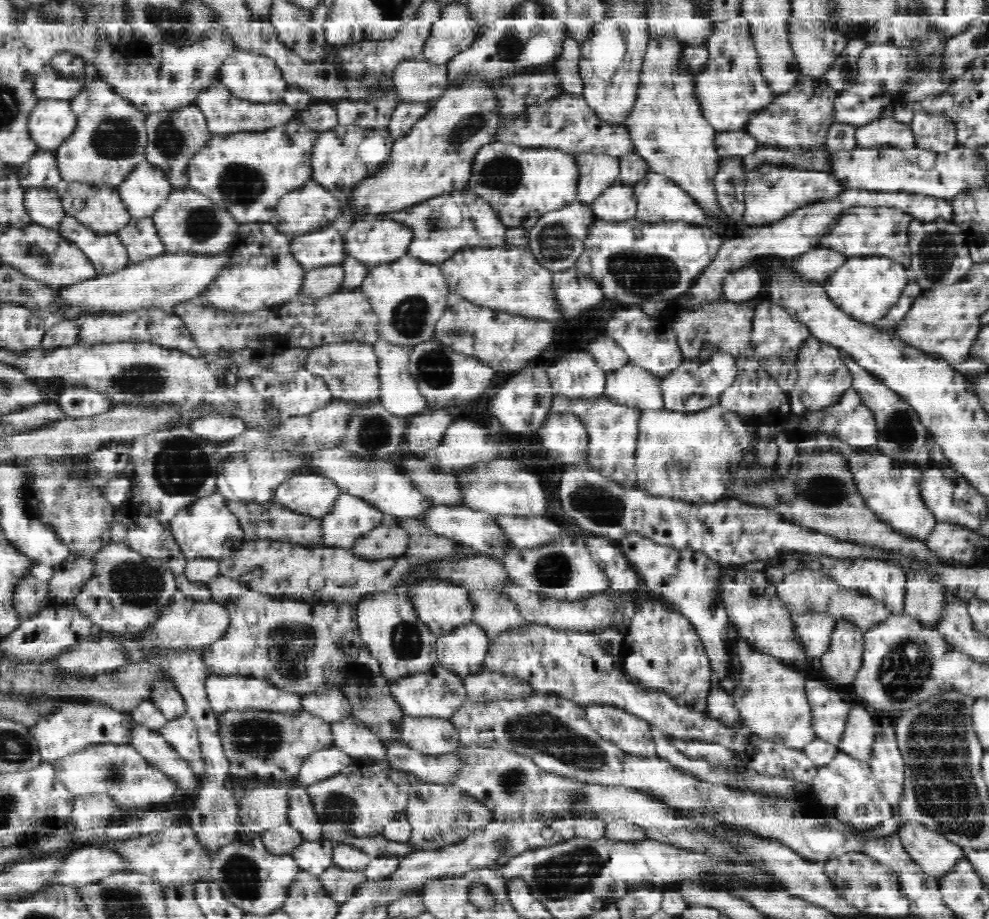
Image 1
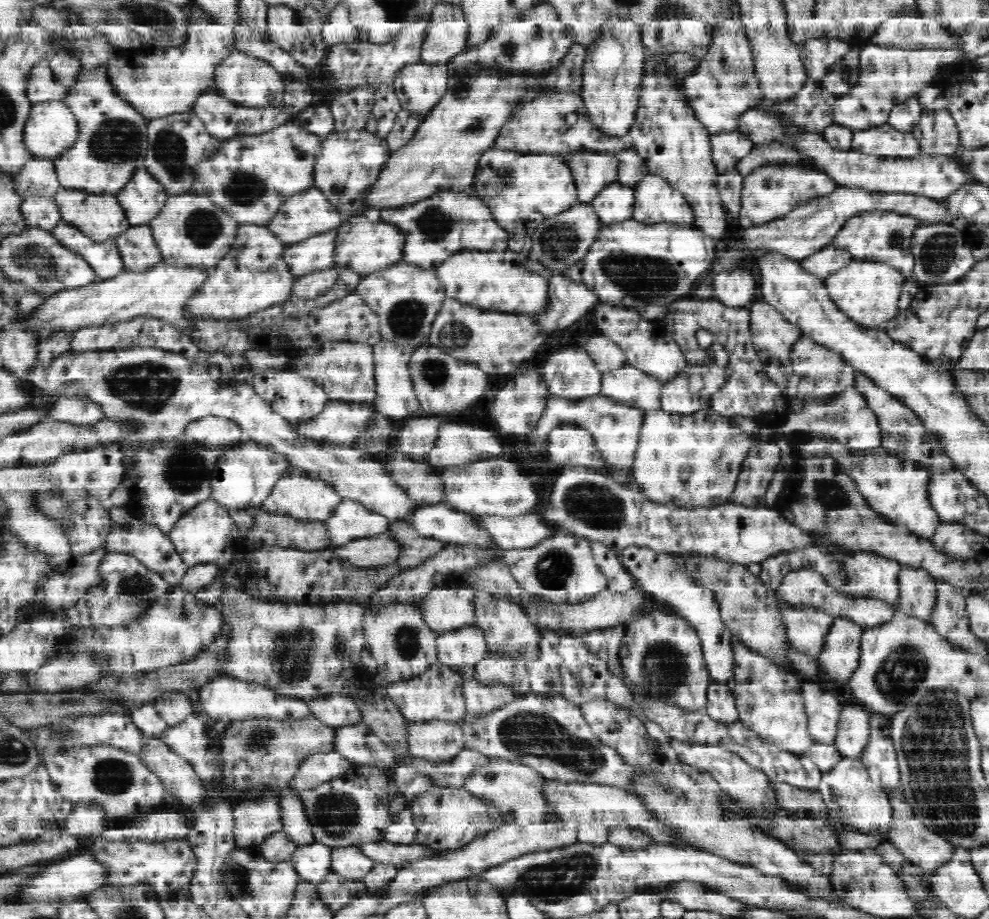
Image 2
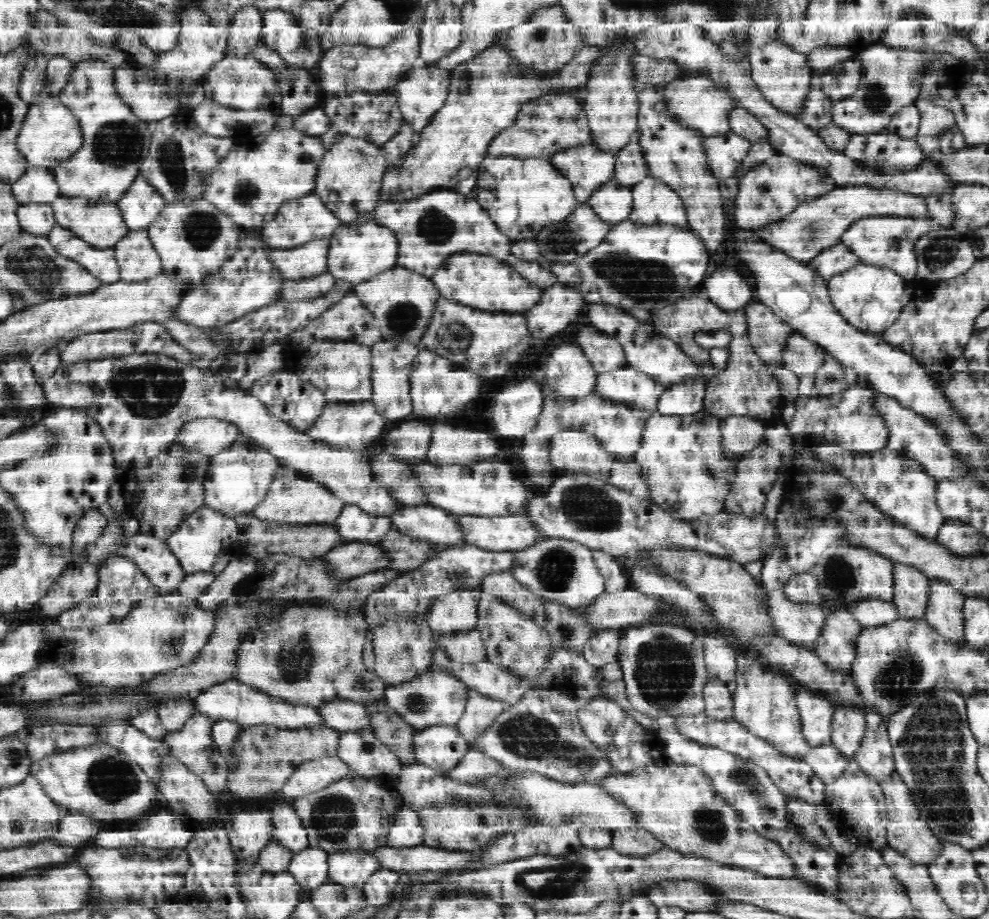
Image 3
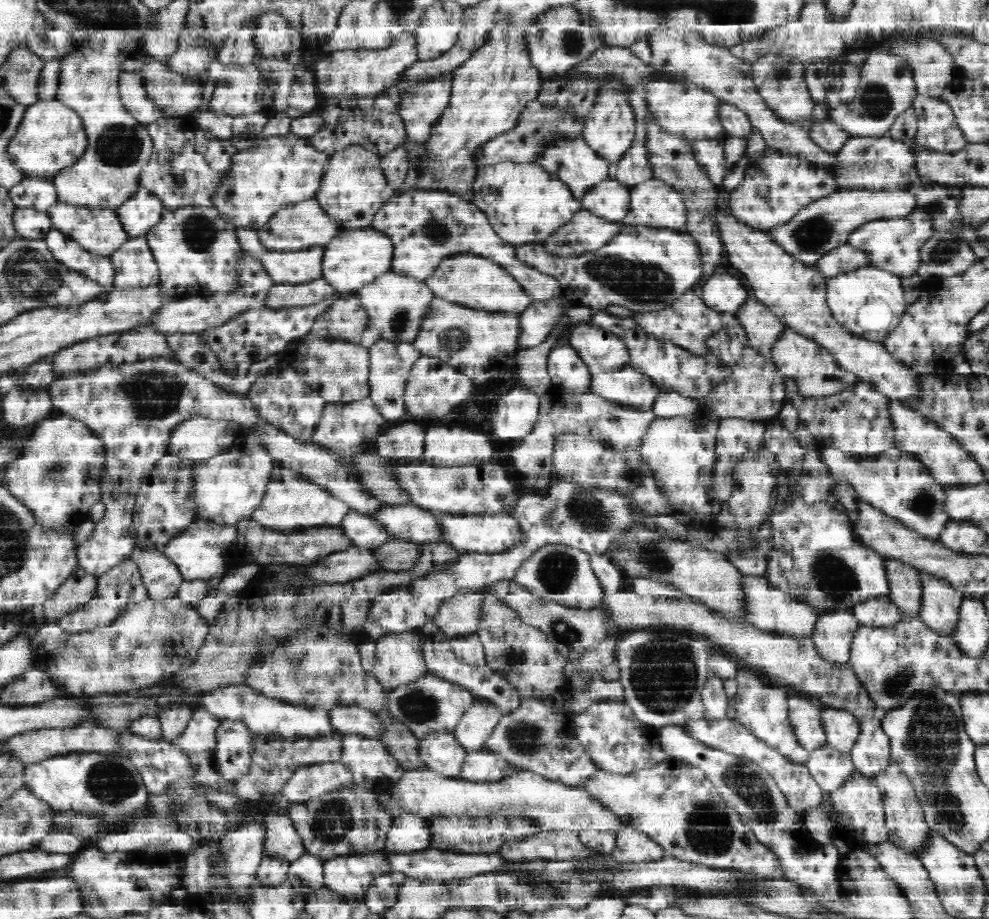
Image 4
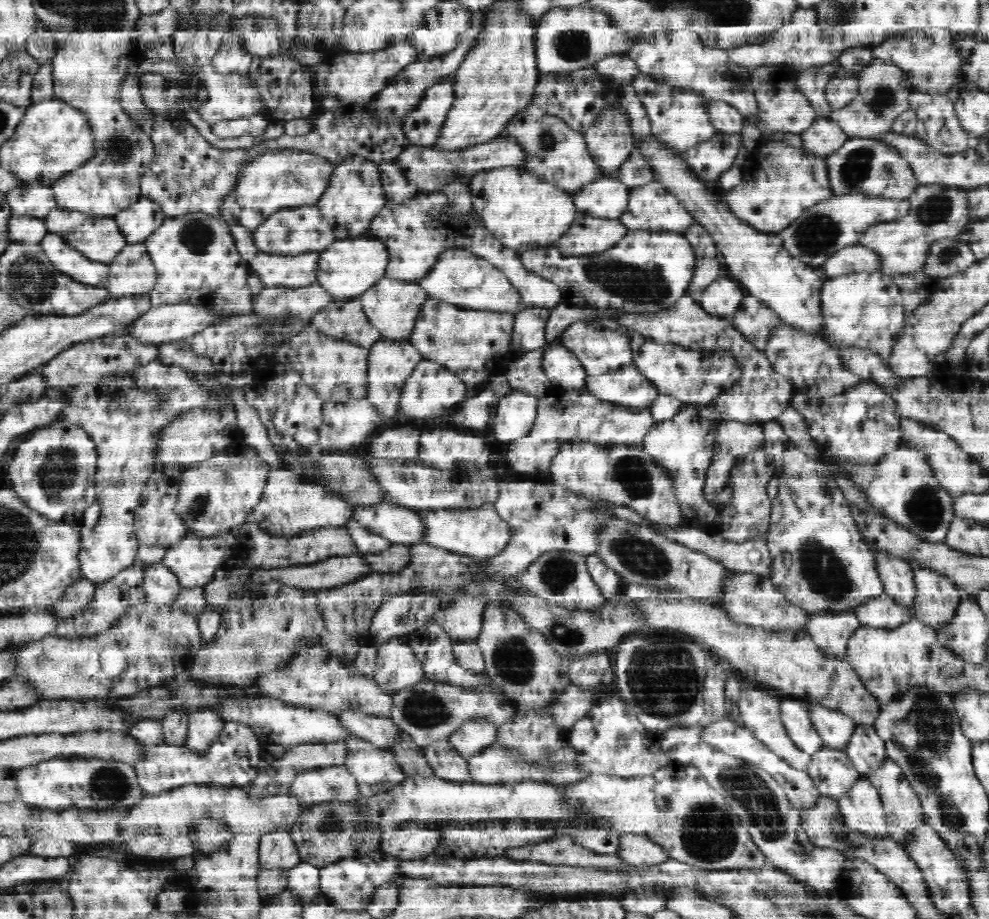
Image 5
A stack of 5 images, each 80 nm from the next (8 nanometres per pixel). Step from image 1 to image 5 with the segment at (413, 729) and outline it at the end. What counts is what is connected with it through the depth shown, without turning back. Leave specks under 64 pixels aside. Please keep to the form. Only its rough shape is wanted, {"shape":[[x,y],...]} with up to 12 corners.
{"shape":[[449,738],[421,752],[438,778],[473,782],[467,760]]}

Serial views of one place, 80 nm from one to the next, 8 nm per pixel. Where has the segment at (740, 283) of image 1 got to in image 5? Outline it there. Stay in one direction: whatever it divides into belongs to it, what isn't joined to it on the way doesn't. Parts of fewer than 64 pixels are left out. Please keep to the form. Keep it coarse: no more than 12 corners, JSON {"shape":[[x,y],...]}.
{"shape":[[718,278],[698,302],[708,314],[728,318],[740,309],[742,288]]}

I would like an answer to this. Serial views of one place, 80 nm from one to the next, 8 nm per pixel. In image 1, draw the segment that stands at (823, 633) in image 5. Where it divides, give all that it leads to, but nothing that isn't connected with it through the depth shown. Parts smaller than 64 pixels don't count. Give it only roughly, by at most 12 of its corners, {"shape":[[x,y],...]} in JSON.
{"shape":[[838,621],[820,657],[821,674],[852,684],[863,661],[864,637]]}

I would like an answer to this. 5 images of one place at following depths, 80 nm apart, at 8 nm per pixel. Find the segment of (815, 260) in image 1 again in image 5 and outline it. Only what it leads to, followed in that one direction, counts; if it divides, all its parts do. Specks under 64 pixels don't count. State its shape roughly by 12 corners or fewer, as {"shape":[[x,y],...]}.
{"shape":[[860,244],[846,246],[824,262],[834,277],[882,271],[877,254]]}

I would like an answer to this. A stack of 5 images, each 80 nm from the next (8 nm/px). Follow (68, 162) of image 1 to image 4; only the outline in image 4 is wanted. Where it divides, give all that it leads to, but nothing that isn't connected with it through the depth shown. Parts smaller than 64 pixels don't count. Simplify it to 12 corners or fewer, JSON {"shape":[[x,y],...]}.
{"shape":[[100,30],[59,58],[55,99],[86,152],[52,180],[59,202],[117,210],[153,140],[118,96],[141,30]]}

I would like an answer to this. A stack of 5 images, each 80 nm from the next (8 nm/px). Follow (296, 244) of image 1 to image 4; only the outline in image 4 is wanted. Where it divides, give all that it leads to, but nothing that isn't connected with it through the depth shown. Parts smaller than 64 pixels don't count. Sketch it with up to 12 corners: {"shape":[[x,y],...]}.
{"shape":[[238,228],[241,250],[255,255],[275,284],[322,276],[325,246],[268,250],[256,230]]}

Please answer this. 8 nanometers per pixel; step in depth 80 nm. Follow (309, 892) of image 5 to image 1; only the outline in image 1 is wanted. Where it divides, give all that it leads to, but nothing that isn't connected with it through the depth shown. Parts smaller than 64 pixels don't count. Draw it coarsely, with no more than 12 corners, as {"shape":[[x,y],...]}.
{"shape":[[303,840],[291,855],[318,877],[333,864],[335,843]]}

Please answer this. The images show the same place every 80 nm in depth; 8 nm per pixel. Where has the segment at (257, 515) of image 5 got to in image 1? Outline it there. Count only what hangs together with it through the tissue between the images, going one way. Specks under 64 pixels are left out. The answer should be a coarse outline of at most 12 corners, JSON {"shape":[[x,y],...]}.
{"shape":[[302,466],[272,499],[321,520],[341,490]]}

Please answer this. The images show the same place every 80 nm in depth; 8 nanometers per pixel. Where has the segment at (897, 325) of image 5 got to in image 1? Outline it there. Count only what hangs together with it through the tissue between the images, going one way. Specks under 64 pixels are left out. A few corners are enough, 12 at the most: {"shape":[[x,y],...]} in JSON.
{"shape":[[861,255],[824,284],[852,319],[884,319],[910,282],[888,257]]}

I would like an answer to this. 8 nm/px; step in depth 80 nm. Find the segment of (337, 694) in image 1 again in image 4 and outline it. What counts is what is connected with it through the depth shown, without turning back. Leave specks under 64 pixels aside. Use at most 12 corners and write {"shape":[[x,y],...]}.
{"shape":[[358,704],[328,712],[332,728],[343,735],[380,740],[376,713]]}

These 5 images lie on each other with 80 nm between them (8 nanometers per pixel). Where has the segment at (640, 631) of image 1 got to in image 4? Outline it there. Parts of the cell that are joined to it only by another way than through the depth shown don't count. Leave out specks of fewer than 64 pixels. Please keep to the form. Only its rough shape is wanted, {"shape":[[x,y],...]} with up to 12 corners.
{"shape":[[710,641],[617,642],[625,703],[657,732],[705,717]]}

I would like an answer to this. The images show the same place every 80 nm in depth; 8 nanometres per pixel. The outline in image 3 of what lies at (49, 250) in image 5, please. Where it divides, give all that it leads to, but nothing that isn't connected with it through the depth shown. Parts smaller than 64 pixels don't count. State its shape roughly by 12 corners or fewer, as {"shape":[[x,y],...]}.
{"shape":[[54,225],[53,245],[91,271],[101,283],[119,279],[112,247],[94,247]]}

